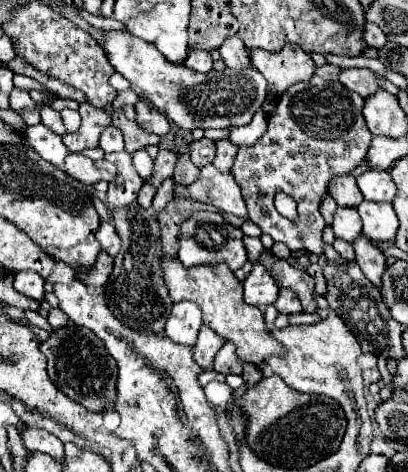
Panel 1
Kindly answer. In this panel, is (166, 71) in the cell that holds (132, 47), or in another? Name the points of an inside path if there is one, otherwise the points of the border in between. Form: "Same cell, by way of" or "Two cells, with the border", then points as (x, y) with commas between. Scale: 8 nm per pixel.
Same cell, by way of (149, 62)

